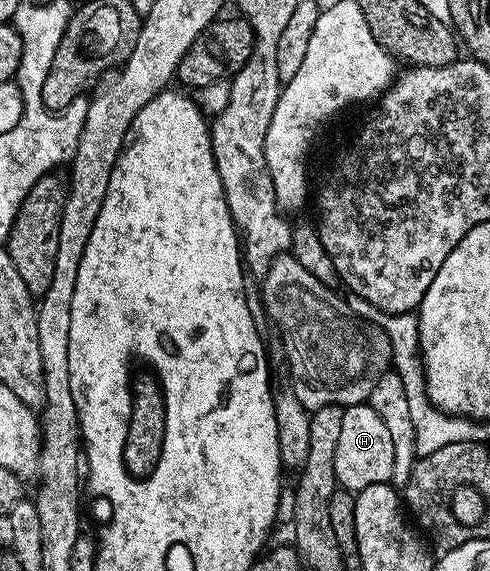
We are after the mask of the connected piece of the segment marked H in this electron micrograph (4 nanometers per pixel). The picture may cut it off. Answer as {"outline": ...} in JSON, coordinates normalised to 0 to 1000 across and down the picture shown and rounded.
{"outline":[[[733,706],[720,713],[702,715],[698,730],[698,760],[690,764],[690,788],[682,792],[682,828],[688,848],[700,858],[714,862],[747,856],[747,849],[771,849],[798,841],[804,828],[804,778],[780,730],[751,706]]]}

